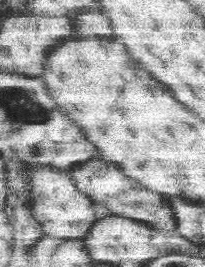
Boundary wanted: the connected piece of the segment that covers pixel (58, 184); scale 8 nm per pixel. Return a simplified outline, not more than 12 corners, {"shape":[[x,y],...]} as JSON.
{"shape":[[71,169],[31,172],[44,234],[86,237],[101,210]]}

